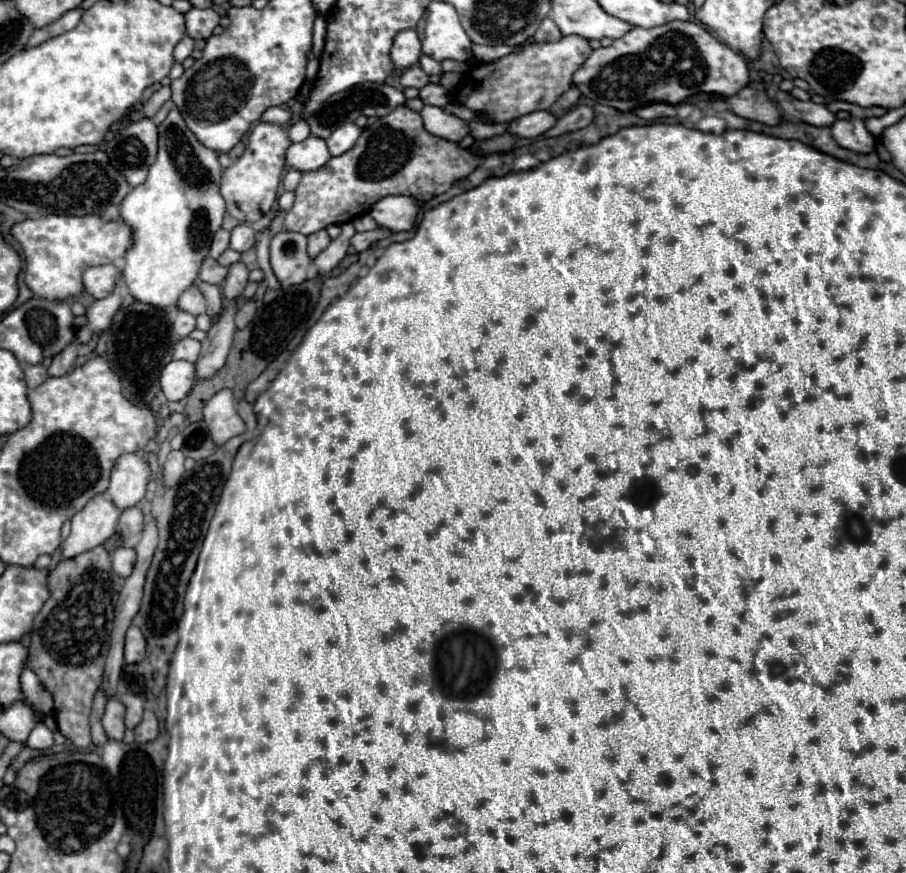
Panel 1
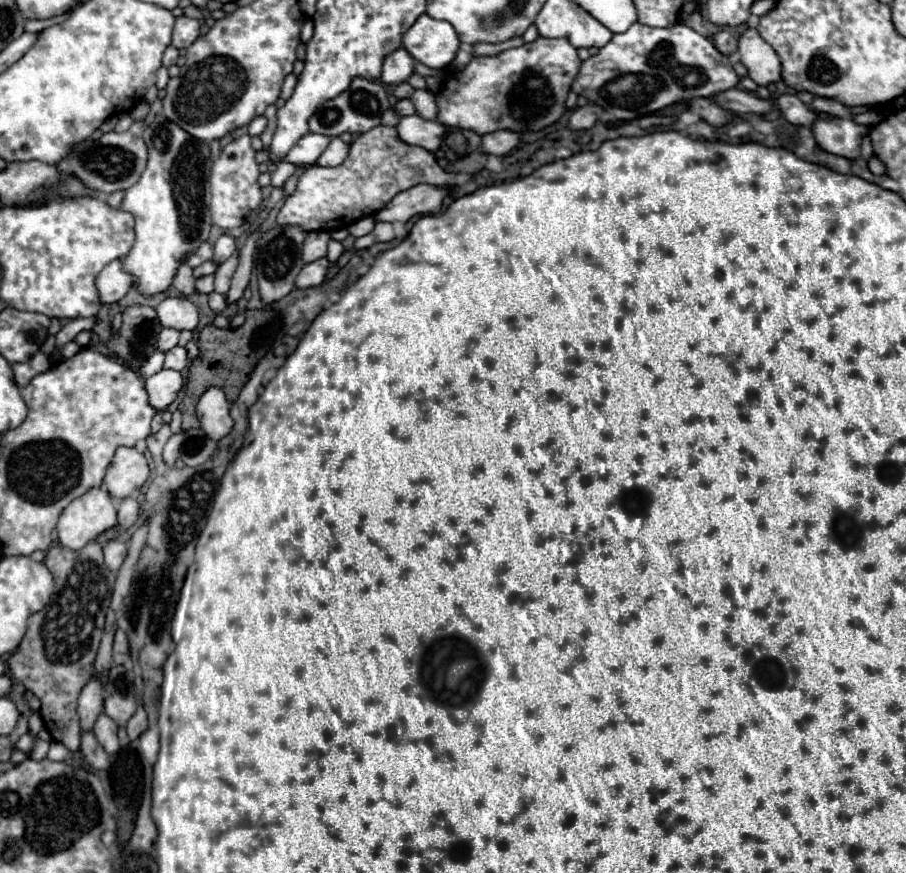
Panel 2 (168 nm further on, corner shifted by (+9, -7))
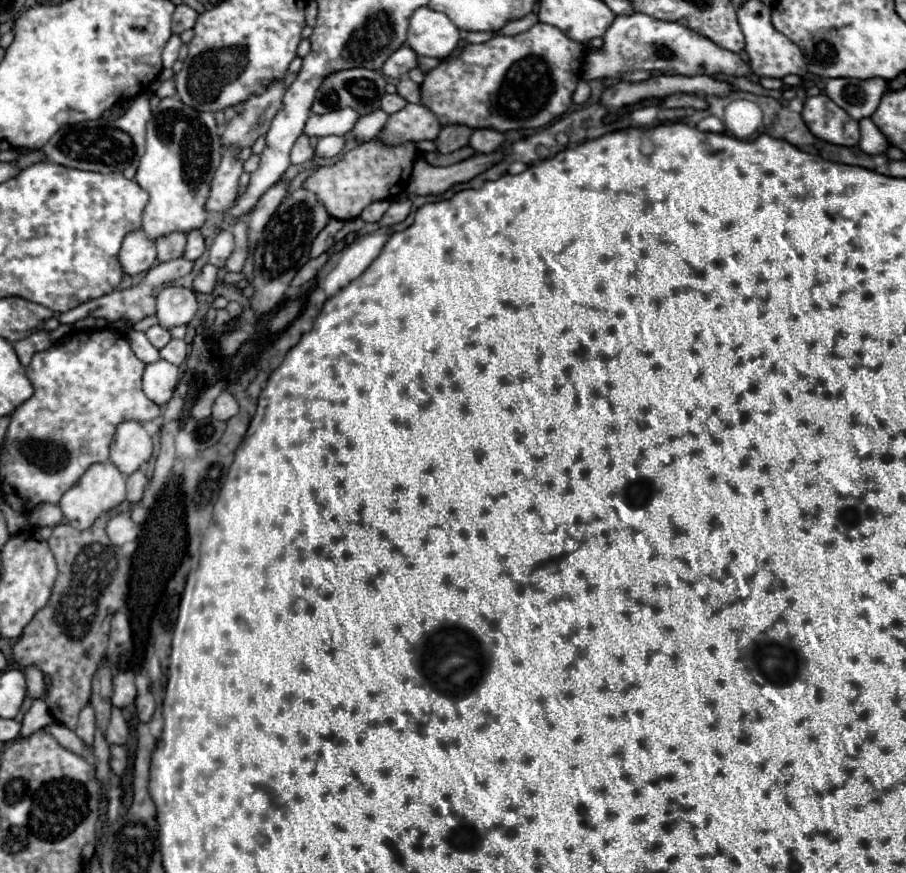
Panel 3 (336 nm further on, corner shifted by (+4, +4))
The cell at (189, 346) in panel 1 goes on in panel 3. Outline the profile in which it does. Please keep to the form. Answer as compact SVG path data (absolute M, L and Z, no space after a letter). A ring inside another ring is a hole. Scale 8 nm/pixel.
M170 340L162 350L160 350L160 358L174 364L174 366L180 366L184 364L186 360L186 354L188 354L188 344L184 340Z

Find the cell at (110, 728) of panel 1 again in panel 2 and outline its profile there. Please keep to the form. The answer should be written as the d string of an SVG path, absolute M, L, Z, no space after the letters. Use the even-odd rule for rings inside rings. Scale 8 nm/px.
M105 713L99 715L93 733L97 737L97 741L103 745L103 749L107 753L117 753L119 751L119 741L117 741L117 725L111 717L107 717Z

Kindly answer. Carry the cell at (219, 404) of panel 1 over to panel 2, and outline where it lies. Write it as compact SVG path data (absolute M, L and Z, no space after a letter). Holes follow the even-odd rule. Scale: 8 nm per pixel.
M211 387L203 393L197 403L197 417L205 435L213 441L221 441L233 429L233 419L229 415L229 403L219 387Z

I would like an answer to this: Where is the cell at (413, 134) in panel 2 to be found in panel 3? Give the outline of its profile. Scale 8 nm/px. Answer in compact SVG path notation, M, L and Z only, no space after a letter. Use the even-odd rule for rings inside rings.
M406 104L400 112L390 114L386 126L378 134L378 142L398 146L404 142L434 140L440 132L440 122L422 104Z

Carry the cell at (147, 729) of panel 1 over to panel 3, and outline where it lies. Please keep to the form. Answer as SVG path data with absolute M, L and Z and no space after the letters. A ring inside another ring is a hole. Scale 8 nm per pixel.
M150 692L140 694L136 698L136 712L138 712L138 718L142 722L148 722L152 718L152 714L154 714L154 698L152 698Z

